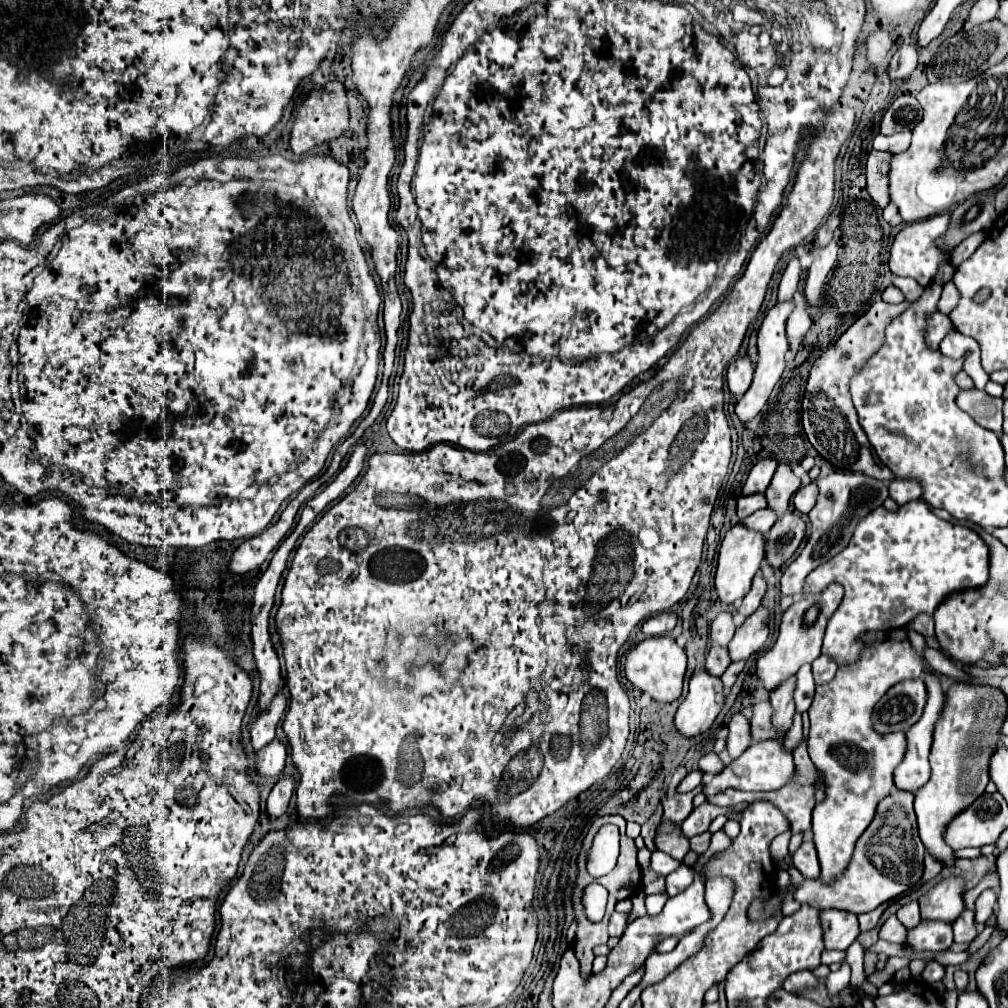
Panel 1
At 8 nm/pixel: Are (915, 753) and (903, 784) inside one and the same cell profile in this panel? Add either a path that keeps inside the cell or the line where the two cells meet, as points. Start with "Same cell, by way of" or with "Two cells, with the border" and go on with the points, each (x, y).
Same cell, by way of (905, 768)

